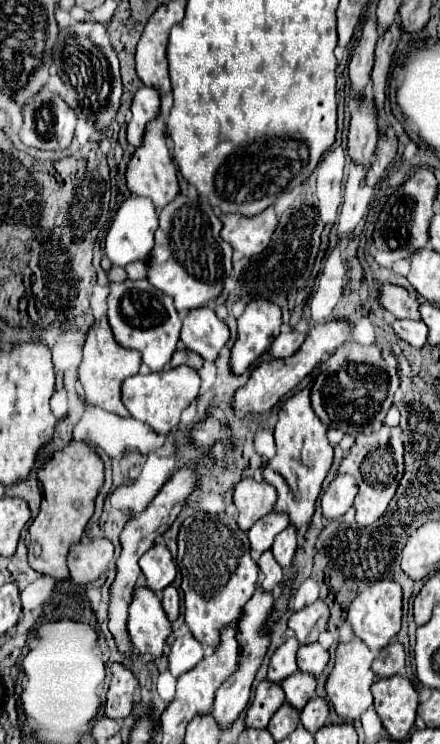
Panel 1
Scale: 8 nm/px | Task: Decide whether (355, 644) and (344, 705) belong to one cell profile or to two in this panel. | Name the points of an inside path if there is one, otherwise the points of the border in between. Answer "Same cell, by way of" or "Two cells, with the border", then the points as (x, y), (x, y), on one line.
Same cell, by way of (354, 675)

